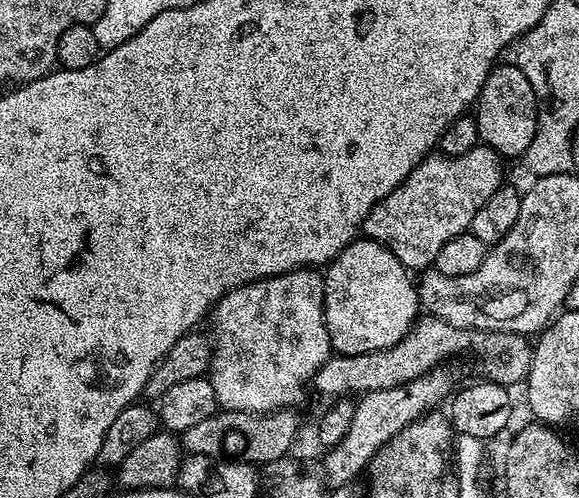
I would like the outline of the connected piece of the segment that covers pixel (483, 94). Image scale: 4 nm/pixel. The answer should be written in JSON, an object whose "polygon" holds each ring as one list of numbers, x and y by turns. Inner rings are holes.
{"polygon":[[514,63,493,66,491,75,483,84,474,109,476,113,477,137,488,148,495,150,503,158,519,158,537,130,537,99,530,81]]}

